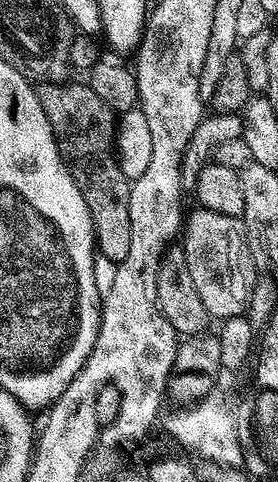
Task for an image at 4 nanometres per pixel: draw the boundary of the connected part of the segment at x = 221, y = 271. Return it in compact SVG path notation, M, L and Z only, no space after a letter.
M201 206L185 217L180 247L192 273L192 283L204 302L204 310L215 321L230 320L234 316L246 316L250 311L252 290L260 279L259 269L246 237L246 224L241 218L228 214L216 214Z

